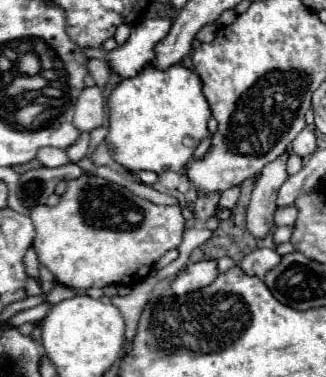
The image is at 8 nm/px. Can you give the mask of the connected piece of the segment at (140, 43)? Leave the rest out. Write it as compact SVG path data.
M168 17L142 19L140 23L132 25L132 35L128 43L124 43L116 51L110 51L110 53L104 49L82 49L82 51L88 59L96 57L96 59L108 61L112 71L116 71L118 75L132 77L138 71L142 71L144 65L148 65L148 61L154 59L152 49L160 39L166 37L166 33L170 31L170 25L172 25L172 19Z

